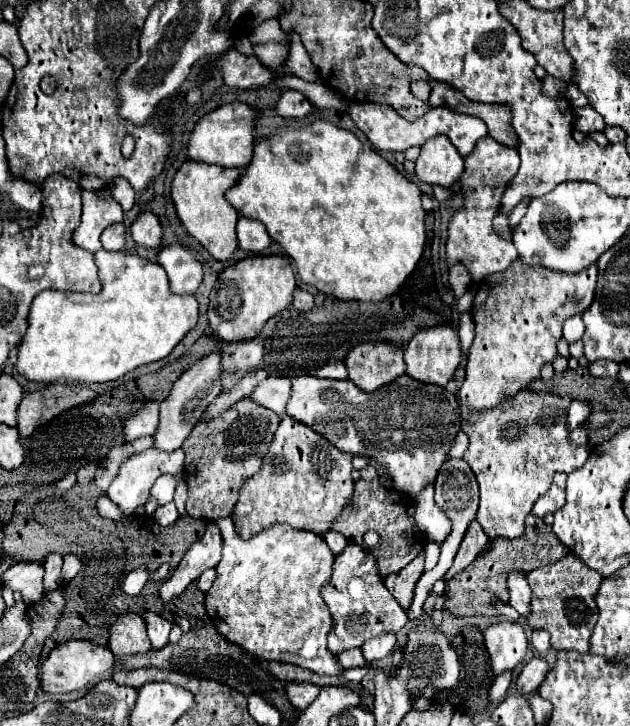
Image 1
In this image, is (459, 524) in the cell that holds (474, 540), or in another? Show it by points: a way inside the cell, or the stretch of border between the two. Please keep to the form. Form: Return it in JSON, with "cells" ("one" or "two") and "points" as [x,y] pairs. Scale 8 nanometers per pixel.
{"cells":"two","points":[[445,577],[446,572],[450,570],[454,563],[454,558],[470,522],[476,519]]}

